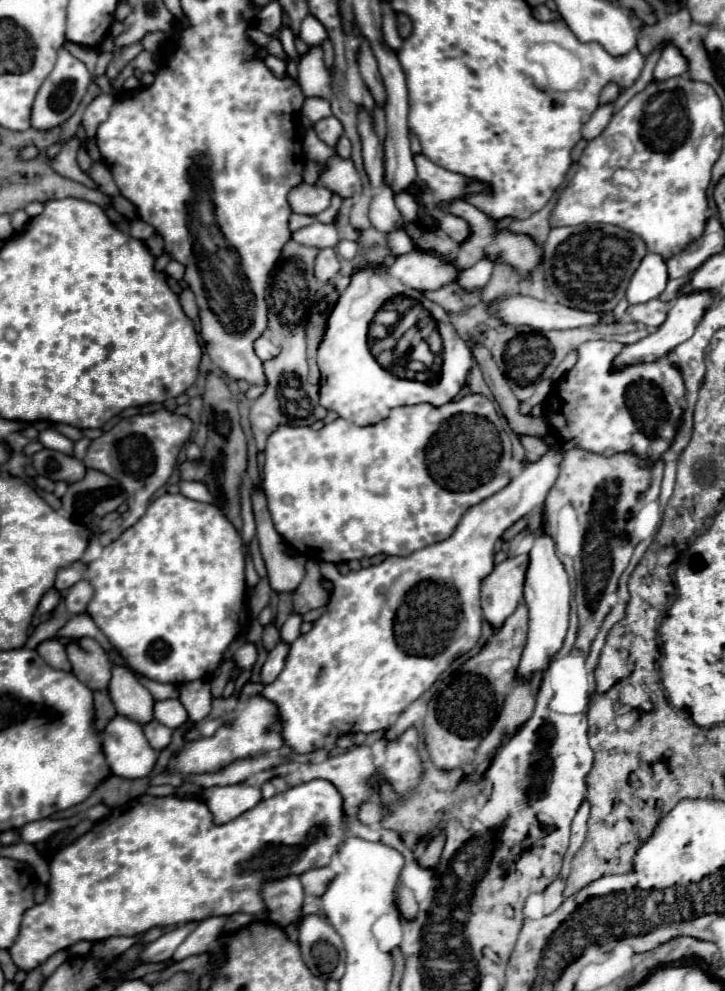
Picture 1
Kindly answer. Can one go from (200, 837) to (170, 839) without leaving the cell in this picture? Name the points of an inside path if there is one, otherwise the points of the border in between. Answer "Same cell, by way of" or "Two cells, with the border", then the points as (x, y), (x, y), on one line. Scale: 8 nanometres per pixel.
Same cell, by way of (187, 840), (171, 833)

